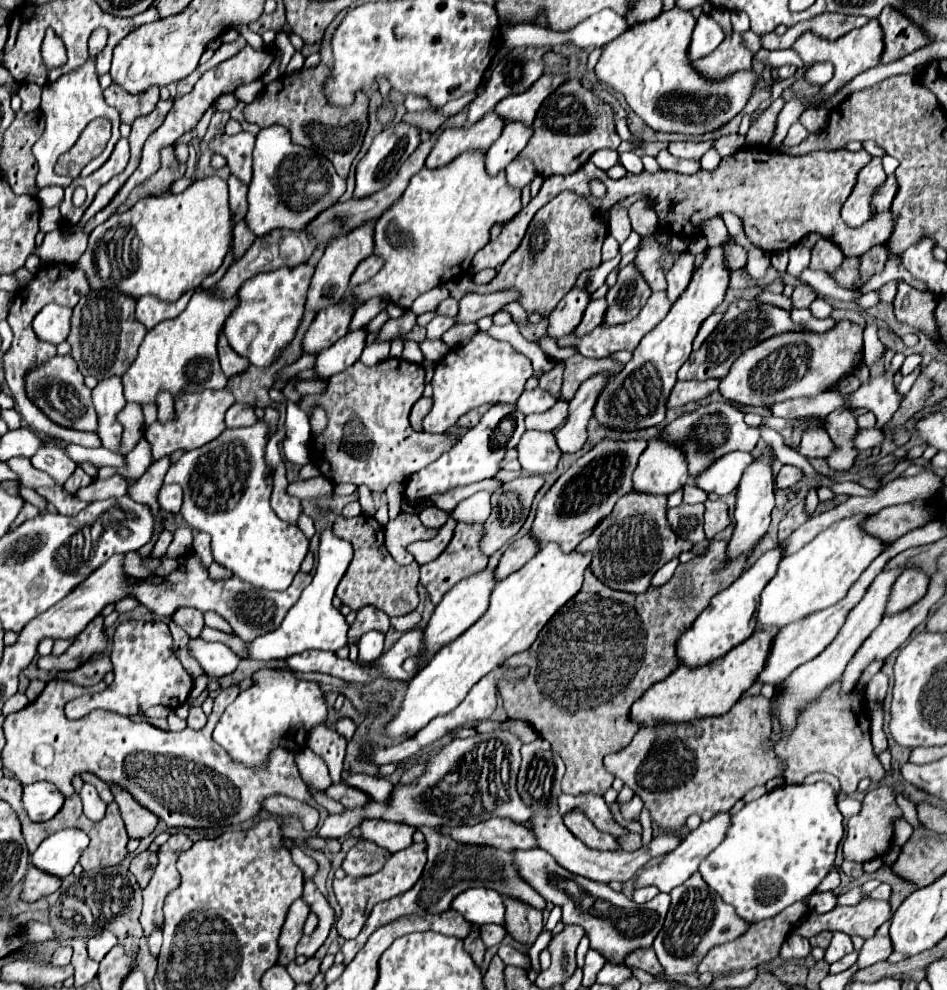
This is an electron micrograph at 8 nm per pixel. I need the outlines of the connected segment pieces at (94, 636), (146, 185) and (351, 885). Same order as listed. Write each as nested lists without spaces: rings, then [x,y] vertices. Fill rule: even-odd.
[[[97,616],[79,636],[77,640],[73,642],[71,648],[67,648],[65,654],[61,656],[45,656],[45,658],[39,658],[37,660],[37,668],[41,670],[75,670],[79,668],[83,662],[87,662],[93,654],[97,652],[103,652],[107,646],[107,636],[105,636],[105,630],[103,630],[103,616]]]
[[[167,146],[161,148],[161,168],[157,170],[157,174],[153,178],[149,178],[139,184],[137,188],[131,190],[131,194],[127,196],[127,200],[115,210],[115,214],[123,214],[127,212],[137,200],[147,198],[151,192],[163,192],[167,186],[171,186],[175,180],[179,180],[185,174],[185,164],[179,164],[175,158],[175,148]]]
[[[421,842],[421,844],[411,844],[409,848],[405,850],[399,850],[395,854],[391,854],[387,860],[385,860],[385,866],[371,874],[371,876],[363,876],[363,878],[351,878],[351,876],[345,876],[343,880],[335,880],[333,882],[333,890],[335,890],[335,898],[341,906],[341,918],[337,922],[337,932],[339,936],[343,936],[345,940],[351,940],[351,938],[357,938],[359,936],[359,930],[363,928],[363,924],[367,922],[367,916],[371,914],[373,906],[383,902],[383,900],[389,900],[393,896],[399,896],[403,892],[407,892],[409,888],[415,886],[415,882],[419,880],[421,872],[423,872],[423,866],[427,862],[427,854],[425,854],[425,848],[427,844]]]

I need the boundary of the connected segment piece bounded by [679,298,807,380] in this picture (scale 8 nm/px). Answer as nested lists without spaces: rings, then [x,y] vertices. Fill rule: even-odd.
[[[737,298],[727,312],[723,314],[719,326],[713,330],[713,334],[705,340],[705,344],[701,344],[701,348],[697,352],[693,352],[689,356],[689,360],[679,368],[679,380],[709,380],[709,378],[721,378],[725,376],[725,372],[729,372],[733,360],[737,360],[737,356],[741,356],[745,350],[749,350],[751,346],[757,346],[759,342],[783,334],[783,332],[807,332],[805,326],[795,324],[789,318],[789,312],[771,304],[759,304],[755,300],[745,300],[745,298]]]

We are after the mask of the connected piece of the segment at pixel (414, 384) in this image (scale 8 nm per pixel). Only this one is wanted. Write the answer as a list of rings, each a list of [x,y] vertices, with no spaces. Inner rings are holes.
[[[401,358],[383,360],[375,368],[355,362],[351,368],[329,378],[325,394],[301,398],[301,408],[305,412],[313,406],[321,406],[329,418],[323,436],[313,438],[311,444],[311,460],[327,480],[333,484],[365,484],[371,492],[385,492],[389,484],[407,480],[413,472],[429,466],[449,450],[453,444],[451,436],[421,434],[409,424],[410,411],[425,388],[423,376],[425,372],[419,364],[409,364]],[[331,468],[333,476],[329,476]]]

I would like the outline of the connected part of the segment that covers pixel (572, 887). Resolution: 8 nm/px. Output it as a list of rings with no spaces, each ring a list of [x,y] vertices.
[[[541,848],[521,850],[513,854],[521,878],[529,882],[547,902],[561,906],[561,920],[565,924],[581,926],[589,938],[591,948],[599,950],[609,962],[623,962],[633,948],[645,948],[653,944],[669,908],[669,894],[657,894],[647,904],[635,904],[631,898],[625,898],[621,892],[611,890],[607,884],[599,884],[583,876],[575,876],[573,872],[565,872],[565,868],[561,868],[553,860],[553,856],[549,856]]]

